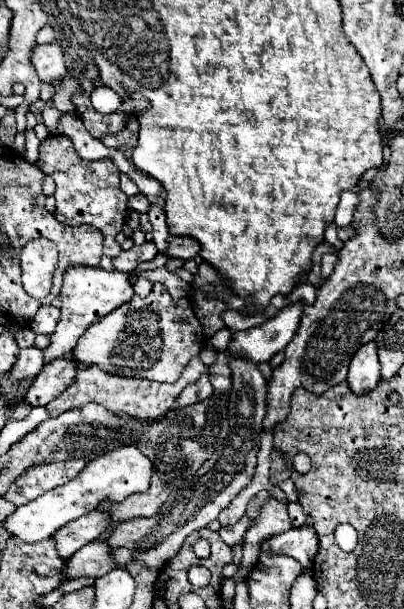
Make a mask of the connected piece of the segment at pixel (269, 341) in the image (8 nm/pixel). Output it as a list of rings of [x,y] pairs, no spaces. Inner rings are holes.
[[[302,300],[294,302],[282,308],[274,318],[266,320],[264,324],[232,334],[228,350],[232,354],[242,354],[256,364],[262,360],[270,360],[276,352],[284,350],[296,334],[304,310],[302,306],[306,306]]]

